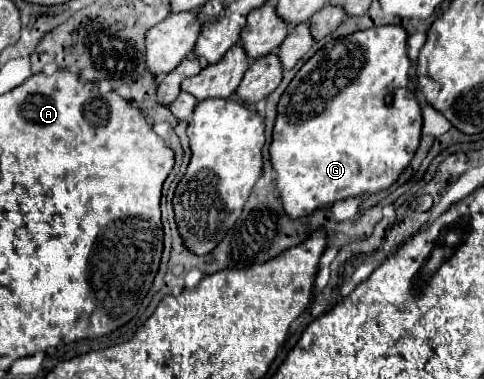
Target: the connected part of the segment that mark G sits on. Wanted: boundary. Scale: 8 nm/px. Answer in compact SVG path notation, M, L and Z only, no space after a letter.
M384 25L384 27L364 29L364 31L352 33L348 37L330 39L320 51L316 51L302 65L302 69L296 73L296 77L286 87L286 91L280 97L280 103L278 103L278 117L276 117L276 123L274 123L272 143L270 143L268 151L270 151L270 163L276 171L276 189L278 189L278 195L282 199L282 207L288 213L290 219L312 215L316 209L328 207L328 205L332 205L336 201L342 201L342 199L350 199L350 197L358 197L358 195L376 195L376 193L388 189L392 183L396 183L400 173L410 165L410 161L412 161L412 157L418 149L420 135L422 135L422 113L420 113L420 103L414 97L410 97L410 89L408 89L410 59L406 55L406 37L408 35L402 27Z

